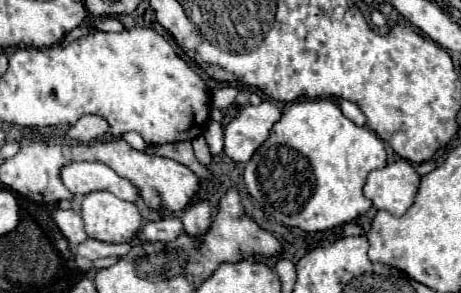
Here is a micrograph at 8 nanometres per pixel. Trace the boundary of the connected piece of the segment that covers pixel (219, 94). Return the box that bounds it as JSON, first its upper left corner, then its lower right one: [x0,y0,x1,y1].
[211,87,239,109]

